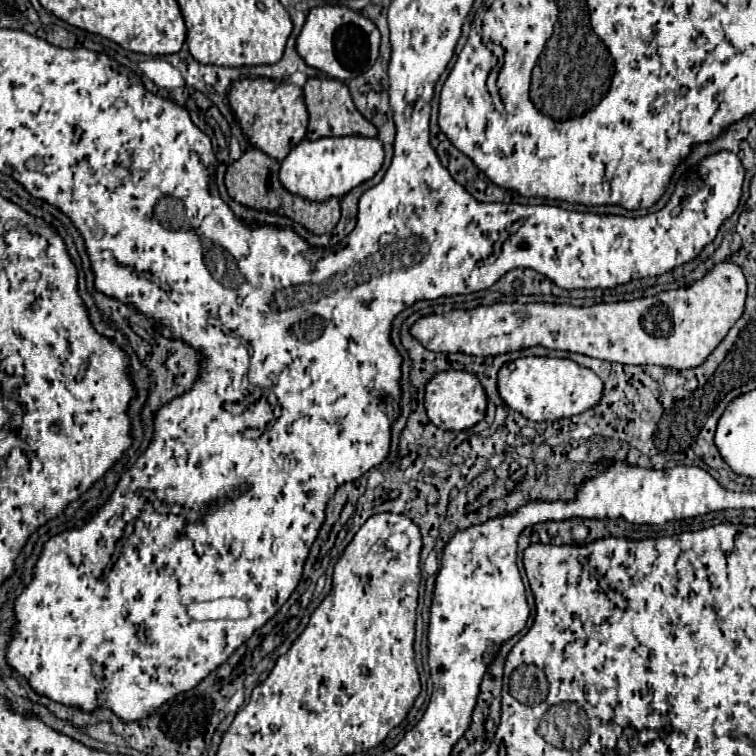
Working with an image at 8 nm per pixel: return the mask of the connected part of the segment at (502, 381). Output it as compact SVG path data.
M532 356L532 358L518 358L508 362L498 372L498 392L504 404L524 418L542 422L542 420L558 420L570 418L592 408L600 402L602 382L592 370L572 362L570 358L546 358L546 356Z

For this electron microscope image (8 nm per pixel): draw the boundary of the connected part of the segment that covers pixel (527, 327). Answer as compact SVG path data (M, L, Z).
M724 260L712 266L704 278L688 288L664 290L650 298L630 302L594 304L576 308L570 304L490 304L472 310L450 310L418 318L410 334L432 352L464 352L472 356L496 356L528 346L568 350L590 358L620 364L658 364L664 368L696 368L722 342L724 334L744 312L746 278L738 264Z

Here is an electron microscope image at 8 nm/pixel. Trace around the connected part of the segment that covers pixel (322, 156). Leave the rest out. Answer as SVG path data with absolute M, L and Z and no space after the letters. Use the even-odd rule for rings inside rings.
M356 134L338 136L338 138L324 136L318 140L304 138L282 160L280 182L288 192L308 200L322 202L324 198L332 198L332 196L342 198L358 184L370 180L382 168L382 160L384 160L384 150L378 138L364 138Z

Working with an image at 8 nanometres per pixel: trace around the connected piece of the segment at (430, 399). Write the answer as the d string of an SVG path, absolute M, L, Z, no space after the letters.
M446 370L434 374L426 388L424 388L424 408L432 424L436 424L442 430L466 430L472 428L480 418L484 418L486 410L486 394L474 374L462 372L462 370Z

